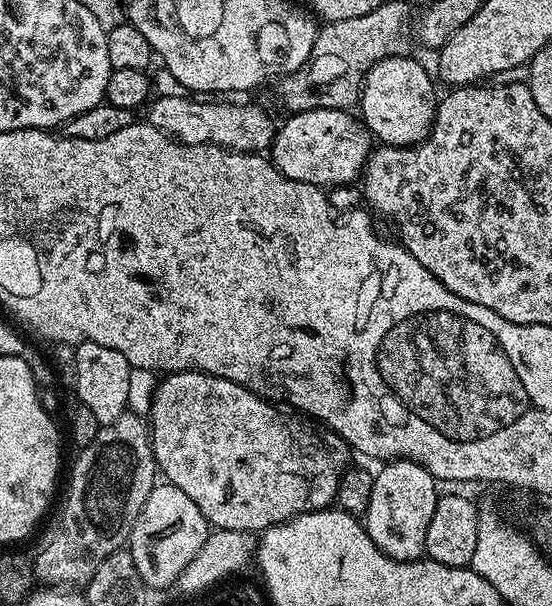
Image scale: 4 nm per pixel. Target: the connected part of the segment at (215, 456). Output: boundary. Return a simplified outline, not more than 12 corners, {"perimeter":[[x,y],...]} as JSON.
{"perimeter":[[168,373],[153,457],[214,529],[336,501],[339,433],[227,378]]}

